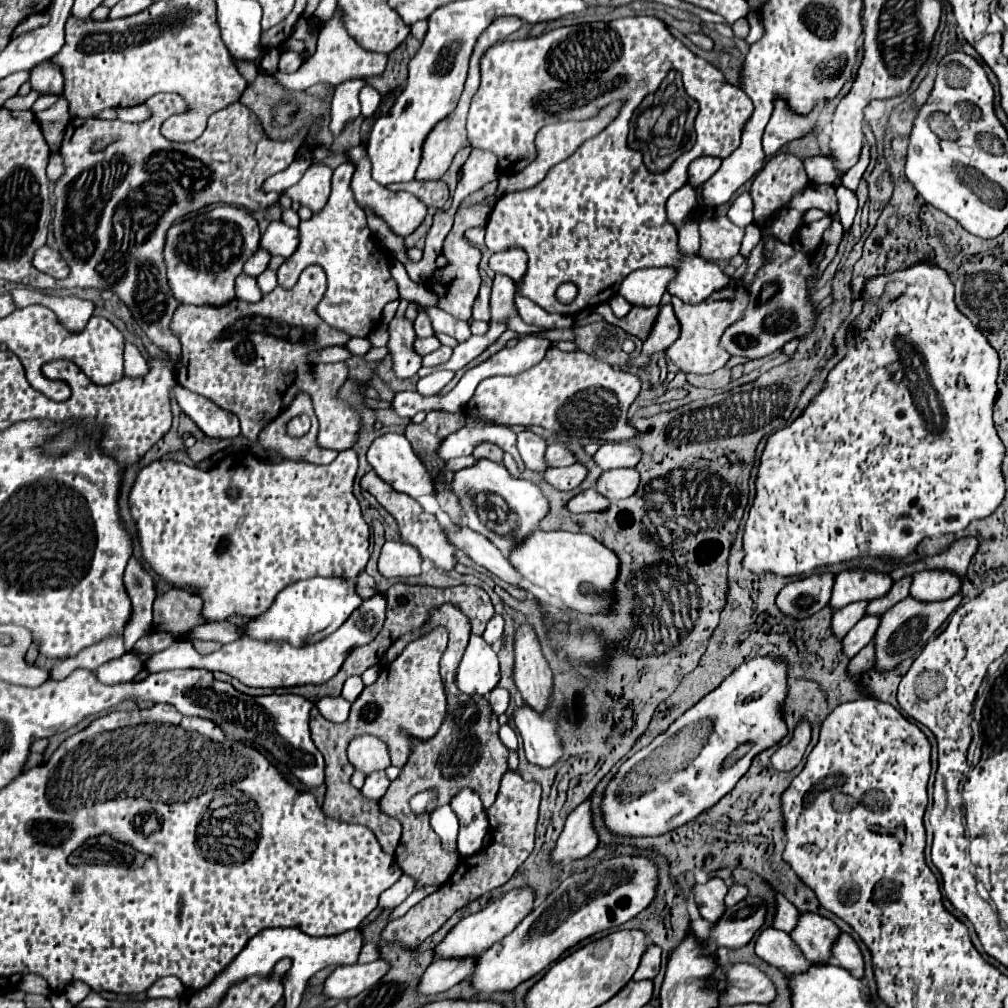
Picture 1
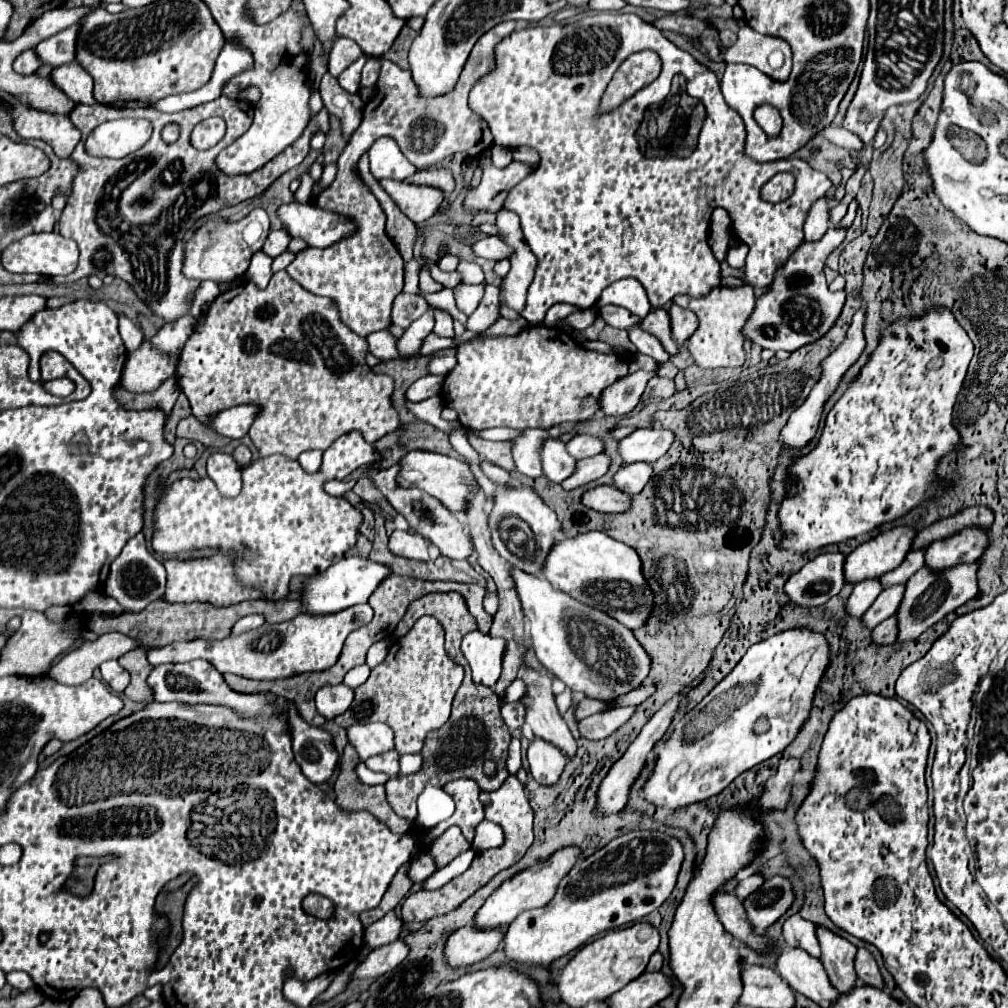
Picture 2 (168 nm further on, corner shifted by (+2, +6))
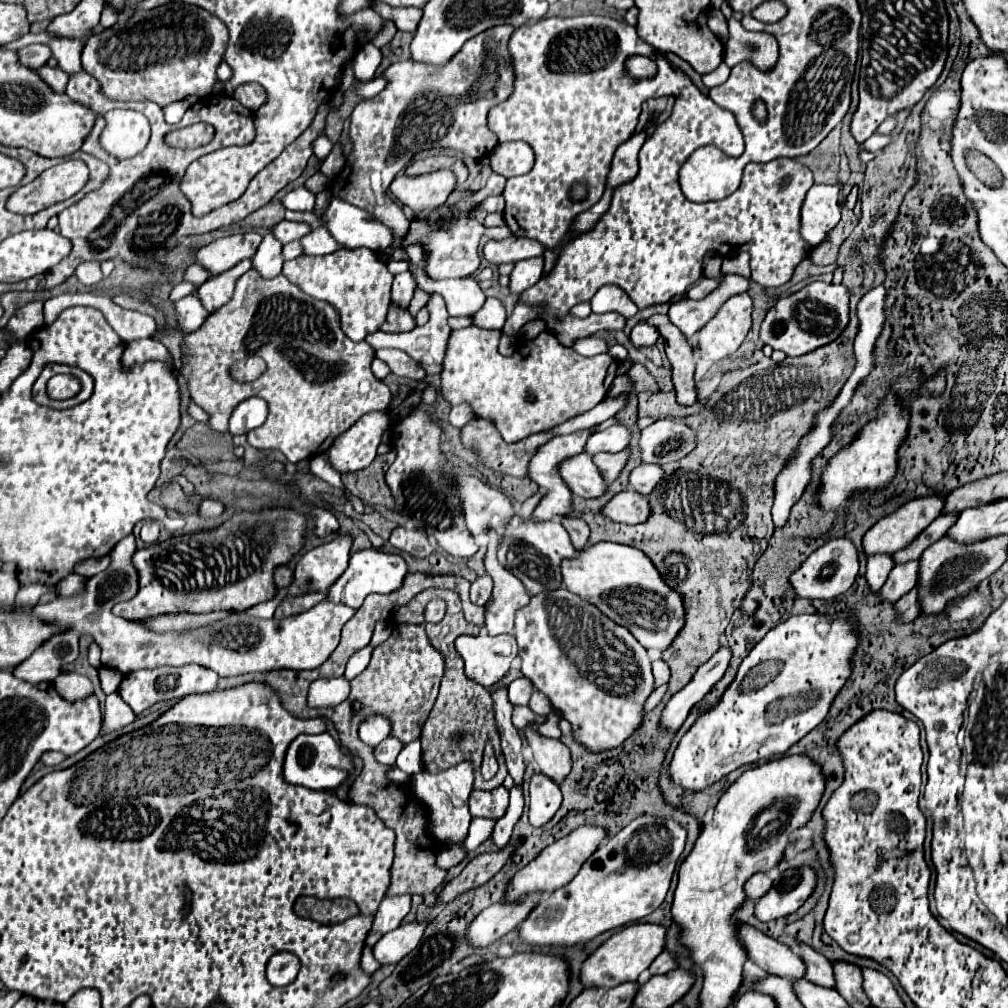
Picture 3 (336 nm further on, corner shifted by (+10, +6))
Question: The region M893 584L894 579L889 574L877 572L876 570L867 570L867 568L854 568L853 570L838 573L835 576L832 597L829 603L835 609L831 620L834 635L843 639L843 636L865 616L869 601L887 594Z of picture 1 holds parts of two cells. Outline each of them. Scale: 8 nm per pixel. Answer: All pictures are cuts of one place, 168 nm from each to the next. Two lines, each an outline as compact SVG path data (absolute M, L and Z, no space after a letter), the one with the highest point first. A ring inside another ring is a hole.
M867 568L842 571L835 576L829 605L837 609L862 600L872 601L887 594L893 584L894 579L885 572Z
M862 600L835 609L831 620L831 627L834 631L834 635L843 639L843 636L865 616L868 603L869 601Z

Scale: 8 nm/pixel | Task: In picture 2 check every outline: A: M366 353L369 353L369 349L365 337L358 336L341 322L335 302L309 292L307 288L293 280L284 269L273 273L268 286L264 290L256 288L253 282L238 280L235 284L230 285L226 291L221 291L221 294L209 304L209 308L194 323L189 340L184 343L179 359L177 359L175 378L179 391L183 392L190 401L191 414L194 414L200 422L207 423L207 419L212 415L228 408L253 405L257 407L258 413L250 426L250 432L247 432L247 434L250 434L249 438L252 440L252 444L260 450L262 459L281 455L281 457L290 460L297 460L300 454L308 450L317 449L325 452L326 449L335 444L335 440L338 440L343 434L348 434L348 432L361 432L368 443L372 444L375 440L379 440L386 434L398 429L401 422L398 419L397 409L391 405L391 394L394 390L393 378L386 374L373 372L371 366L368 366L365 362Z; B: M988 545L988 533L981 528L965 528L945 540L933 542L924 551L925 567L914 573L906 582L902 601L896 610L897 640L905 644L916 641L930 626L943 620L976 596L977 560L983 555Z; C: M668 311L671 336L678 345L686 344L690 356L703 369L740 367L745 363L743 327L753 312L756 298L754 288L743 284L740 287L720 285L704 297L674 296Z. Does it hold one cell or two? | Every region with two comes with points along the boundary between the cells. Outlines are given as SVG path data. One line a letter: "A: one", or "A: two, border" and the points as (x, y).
A: one
B: two, border (976, 562), (954, 565), (941, 572), (934, 572), (924, 567)
C: two, border (674, 304), (689, 309), (697, 320), (697, 325), (686, 343)

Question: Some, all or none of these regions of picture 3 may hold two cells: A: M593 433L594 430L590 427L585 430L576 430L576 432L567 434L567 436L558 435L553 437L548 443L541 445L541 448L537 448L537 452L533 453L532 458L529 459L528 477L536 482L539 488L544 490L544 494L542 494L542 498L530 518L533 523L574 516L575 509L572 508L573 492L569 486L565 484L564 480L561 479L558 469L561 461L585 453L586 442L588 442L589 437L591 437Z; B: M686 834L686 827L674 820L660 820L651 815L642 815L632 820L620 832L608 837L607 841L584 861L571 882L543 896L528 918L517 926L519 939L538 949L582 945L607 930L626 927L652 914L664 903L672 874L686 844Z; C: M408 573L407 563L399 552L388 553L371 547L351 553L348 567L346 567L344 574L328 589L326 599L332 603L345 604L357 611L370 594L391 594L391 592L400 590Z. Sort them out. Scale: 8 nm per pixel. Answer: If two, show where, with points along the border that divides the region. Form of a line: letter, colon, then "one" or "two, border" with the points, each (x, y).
A: one
B: one
C: one

